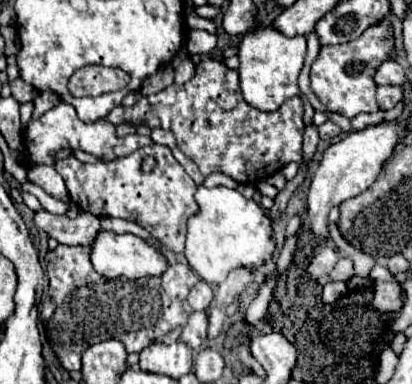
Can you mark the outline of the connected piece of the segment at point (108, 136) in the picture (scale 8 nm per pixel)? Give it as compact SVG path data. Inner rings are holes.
M60 102L56 108L48 110L44 116L32 118L26 124L26 128L24 128L24 154L22 154L24 160L22 162L24 162L24 166L40 166L40 164L54 166L56 164L56 152L62 148L84 150L84 152L94 154L102 160L112 160L112 158L132 154L134 150L144 148L144 146L152 146L152 144L154 142L150 136L140 136L140 134L118 138L116 128L108 120L96 120L96 122L86 124L78 118L76 110L70 104ZM26 138L28 138L28 144L26 144Z

